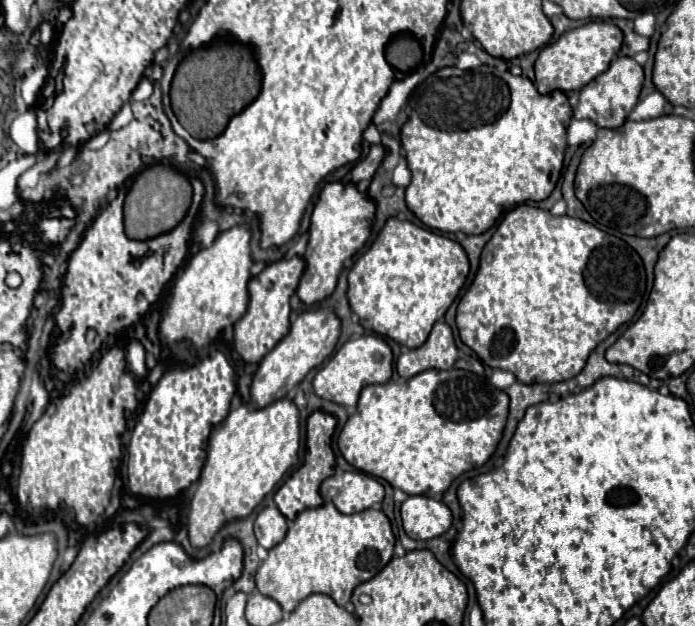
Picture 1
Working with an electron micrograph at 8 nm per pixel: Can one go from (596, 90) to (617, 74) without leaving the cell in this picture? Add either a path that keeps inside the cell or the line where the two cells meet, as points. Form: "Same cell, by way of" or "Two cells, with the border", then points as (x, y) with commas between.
Same cell, by way of (598, 88)

